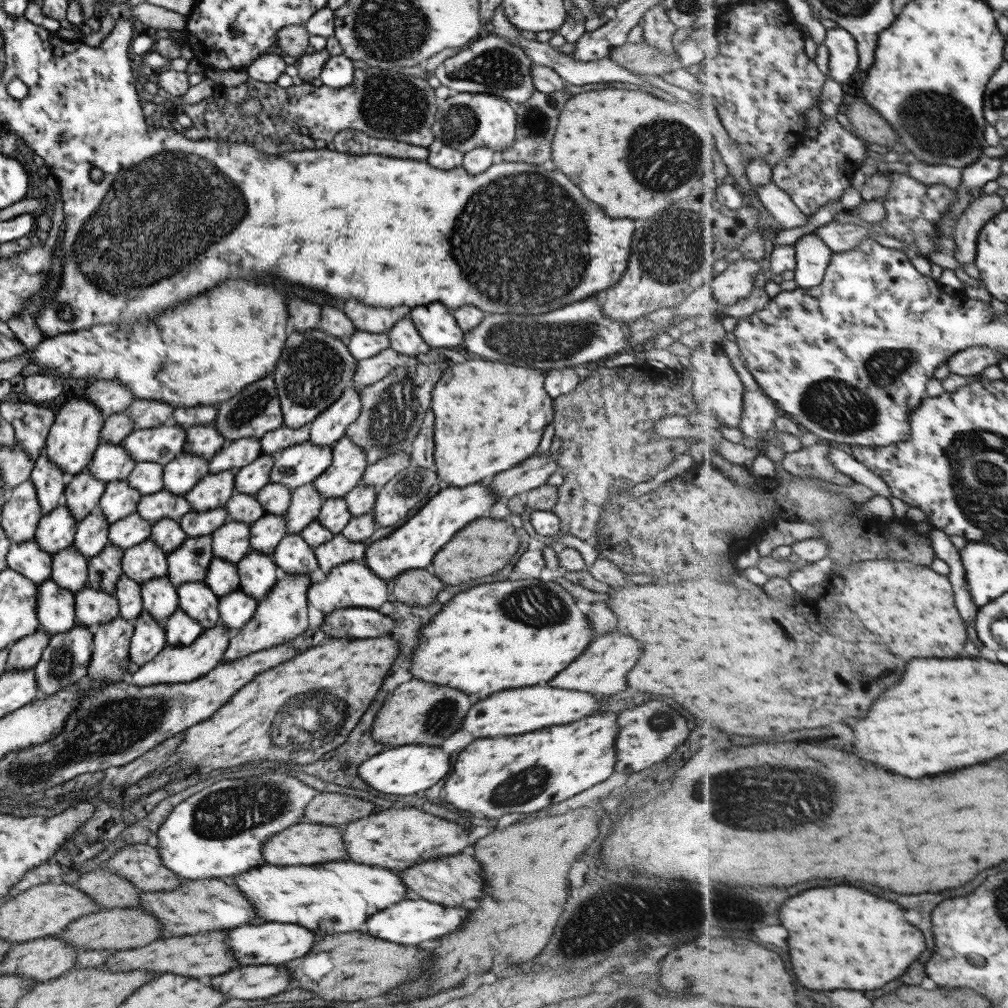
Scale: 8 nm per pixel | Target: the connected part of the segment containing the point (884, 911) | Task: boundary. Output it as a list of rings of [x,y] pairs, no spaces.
[[[853,886],[807,890],[789,898],[779,918],[789,930],[793,970],[811,990],[877,990],[903,976],[927,950],[921,930],[903,918],[895,902]]]

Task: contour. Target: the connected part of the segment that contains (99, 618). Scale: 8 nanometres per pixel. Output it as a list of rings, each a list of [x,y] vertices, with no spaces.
[[[83,586],[74,594],[74,626],[93,630],[118,618],[118,602],[114,594]]]

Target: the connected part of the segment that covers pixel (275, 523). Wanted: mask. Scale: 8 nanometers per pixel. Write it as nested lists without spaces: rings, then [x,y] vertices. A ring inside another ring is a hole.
[[[264,513],[249,525],[249,544],[255,552],[271,555],[277,542],[286,534],[282,515]]]

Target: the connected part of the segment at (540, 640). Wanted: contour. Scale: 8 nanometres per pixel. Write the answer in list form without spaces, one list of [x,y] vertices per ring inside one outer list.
[[[510,577],[503,582],[481,584],[453,596],[451,602],[445,602],[439,614],[419,630],[419,638],[411,652],[409,674],[421,682],[451,686],[467,696],[473,694],[477,700],[483,700],[499,690],[523,688],[551,680],[587,646],[591,638],[588,624],[575,600],[557,583],[543,582],[538,578]]]

